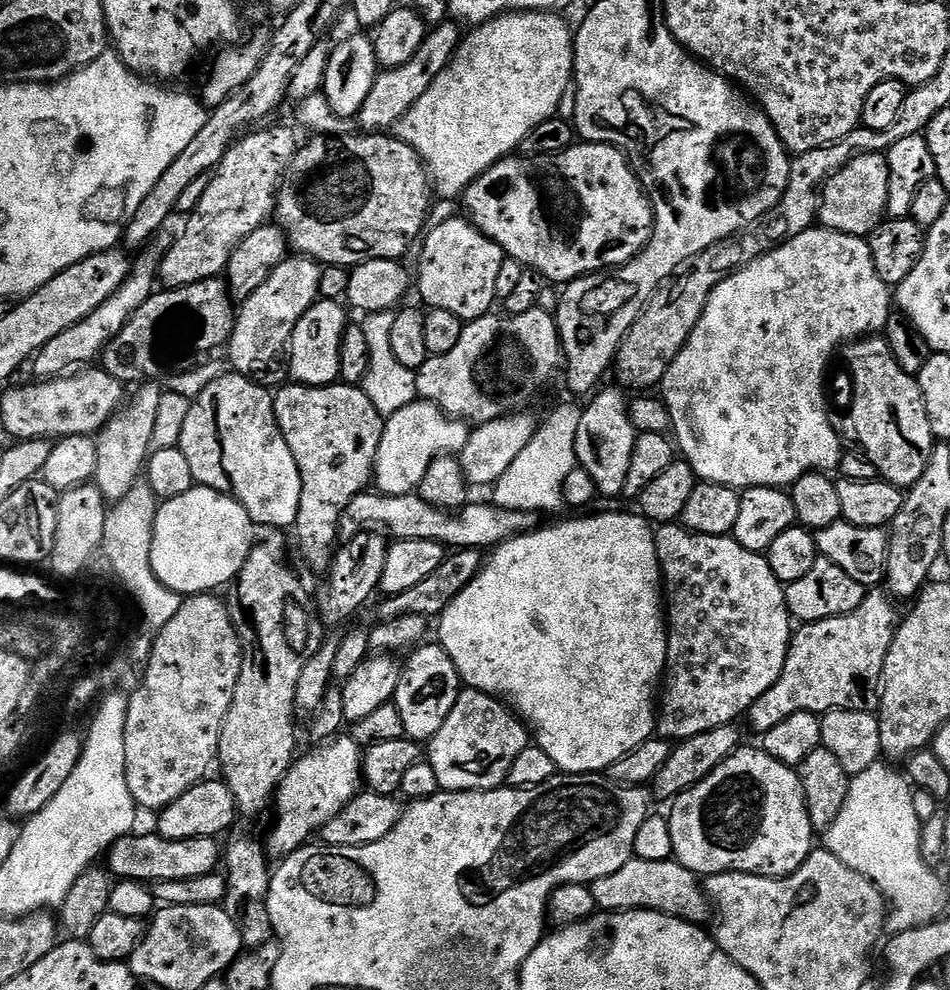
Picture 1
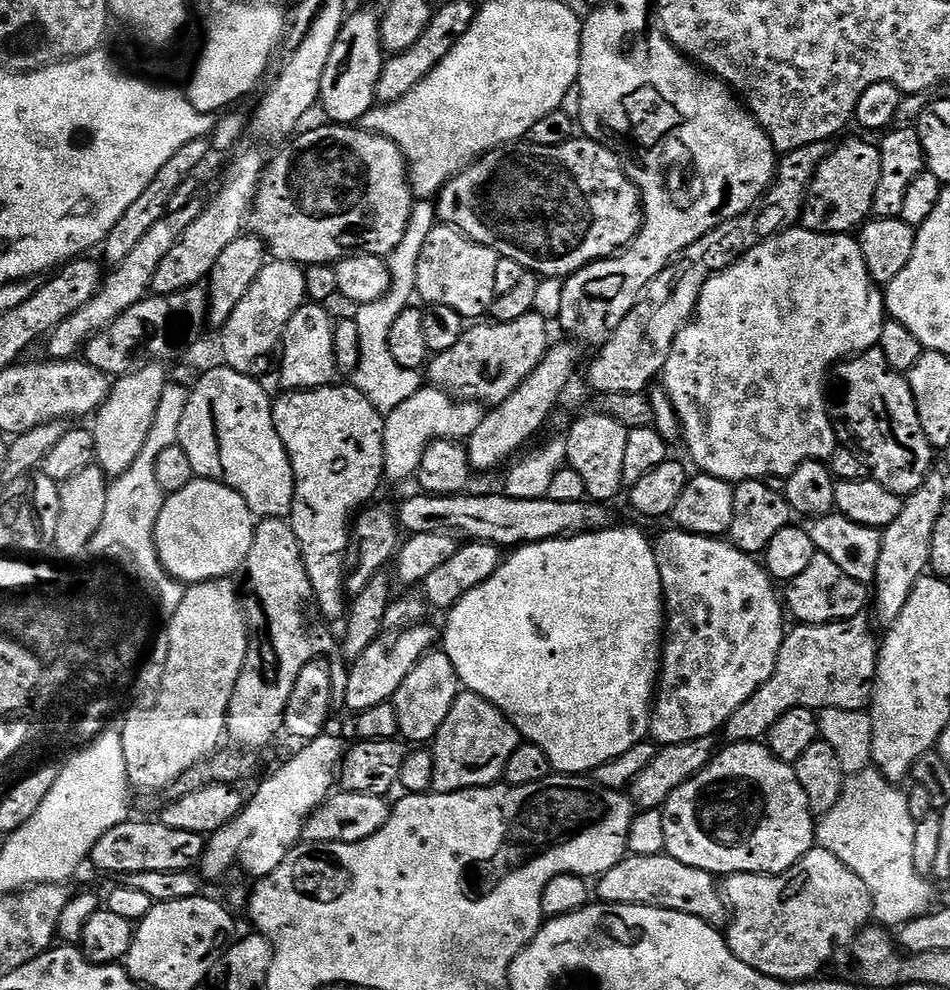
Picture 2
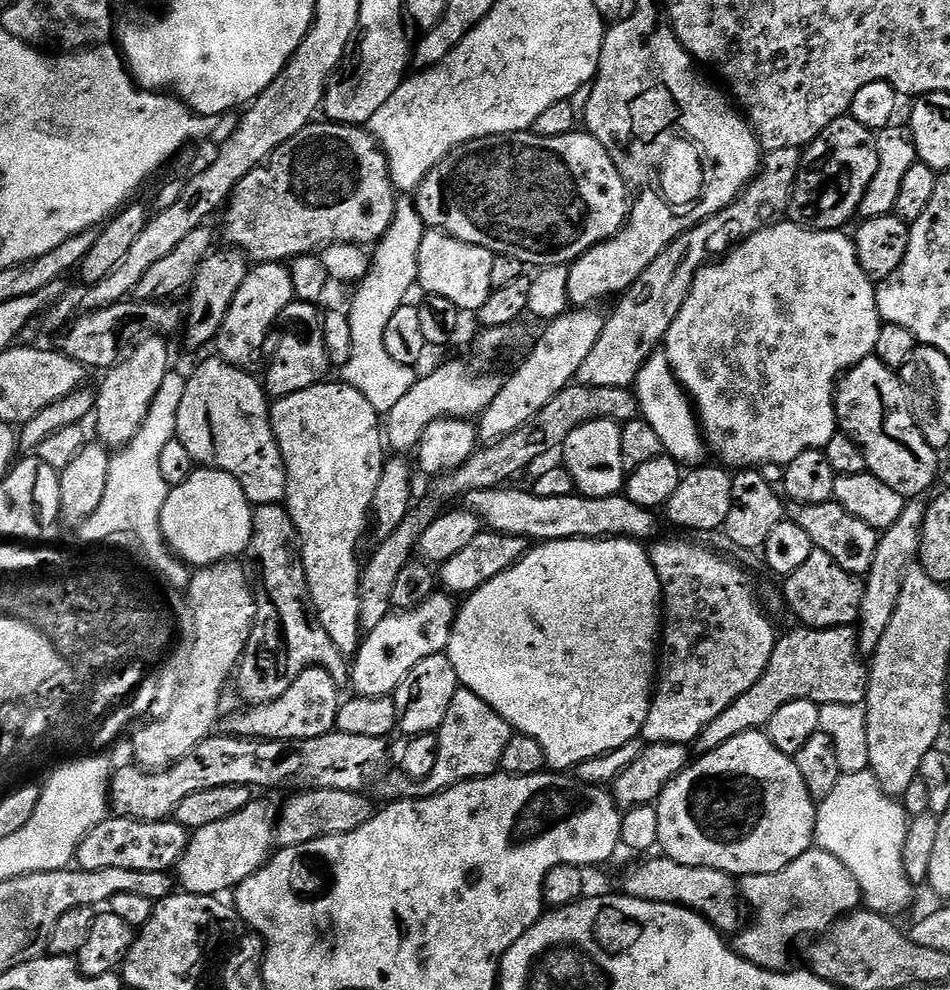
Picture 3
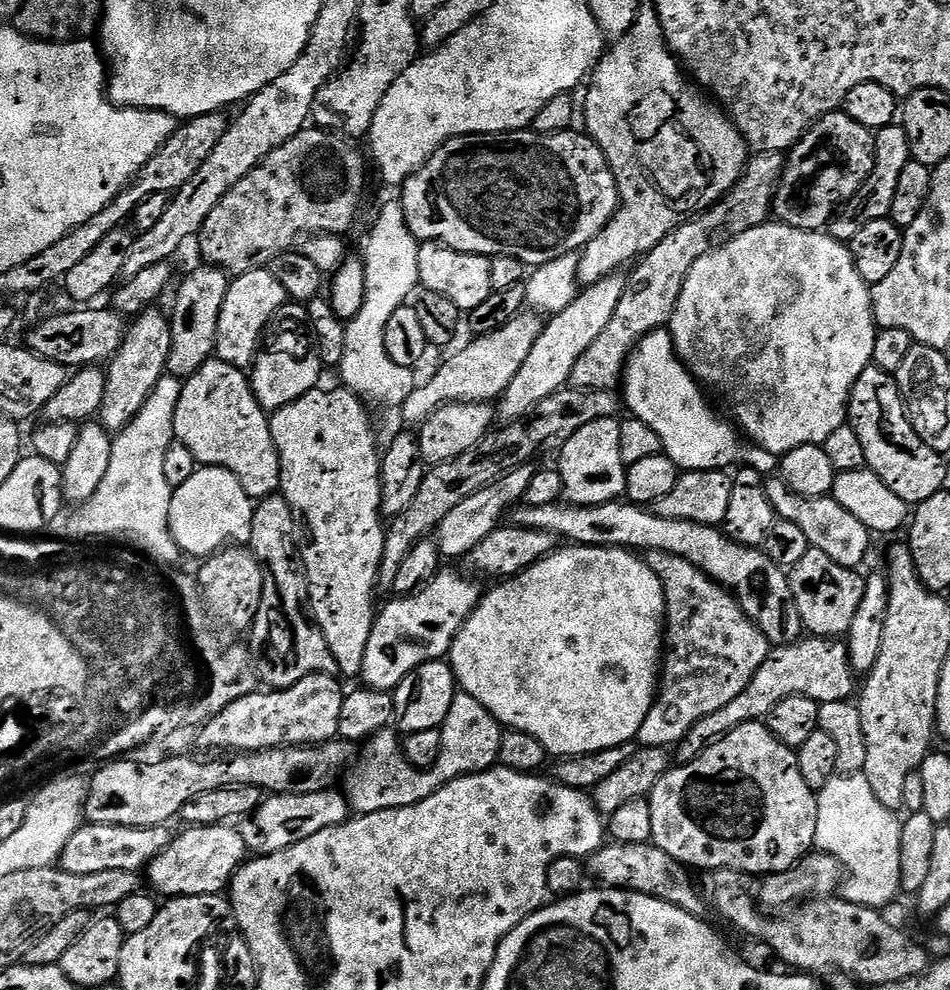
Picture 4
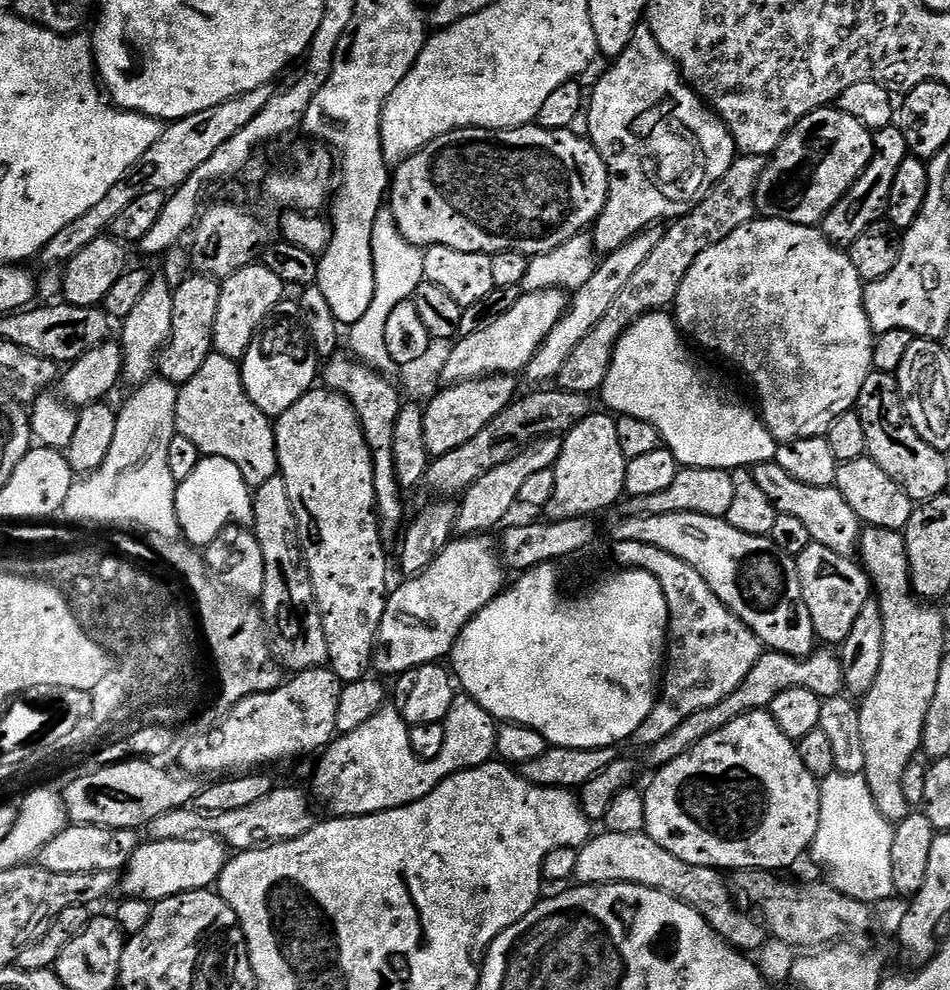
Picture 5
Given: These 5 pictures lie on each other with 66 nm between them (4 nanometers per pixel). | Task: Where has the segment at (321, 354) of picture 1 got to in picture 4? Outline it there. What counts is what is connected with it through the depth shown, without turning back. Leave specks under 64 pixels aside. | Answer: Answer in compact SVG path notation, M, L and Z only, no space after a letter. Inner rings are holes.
M288 316L284 320L284 332L292 336L289 340L276 340L272 344L272 349L261 351L257 355L255 364L250 369L250 383L252 393L256 395L256 400L269 413L274 413L282 406L302 398L302 394L312 391L321 383L320 368L320 344L315 338L308 338L308 341L299 340L298 337L306 332L306 324L303 319L295 320Z

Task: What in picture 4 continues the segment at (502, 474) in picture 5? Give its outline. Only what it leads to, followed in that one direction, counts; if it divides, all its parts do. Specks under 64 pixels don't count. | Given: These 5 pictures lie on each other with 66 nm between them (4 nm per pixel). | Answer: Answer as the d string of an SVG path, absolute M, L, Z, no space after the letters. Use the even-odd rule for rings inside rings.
M531 467L515 468L513 472L508 472L502 478L495 480L493 484L487 484L482 490L470 494L470 498L458 502L458 506L454 506L454 510L450 510L446 518L442 518L442 522L436 527L434 533L436 545L440 547L441 557L467 557L468 553L474 550L474 546L478 546L482 538L486 538L486 534L501 527L503 520L500 519L507 514L508 508L510 512L523 501L526 486L530 486L532 474Z

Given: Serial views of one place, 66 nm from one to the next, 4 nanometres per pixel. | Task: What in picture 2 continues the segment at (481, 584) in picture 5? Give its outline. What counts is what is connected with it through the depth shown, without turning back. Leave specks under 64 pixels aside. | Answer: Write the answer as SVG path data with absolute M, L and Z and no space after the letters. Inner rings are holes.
M425 622L416 628L395 633L389 644L378 639L349 667L350 690L346 690L346 708L355 714L362 710L370 710L370 706L389 703L395 697L396 691L402 686L406 674L414 670L414 666L423 656L433 651L438 644L438 632L431 628L431 623Z

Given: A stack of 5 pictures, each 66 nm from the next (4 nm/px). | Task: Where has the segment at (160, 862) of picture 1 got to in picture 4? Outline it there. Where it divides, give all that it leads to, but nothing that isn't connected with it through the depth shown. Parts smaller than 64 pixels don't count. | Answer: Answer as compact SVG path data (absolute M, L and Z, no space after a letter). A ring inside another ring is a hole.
M88 822L68 840L58 866L70 874L96 874L105 870L141 871L172 843L174 836L169 830L167 825L140 828Z

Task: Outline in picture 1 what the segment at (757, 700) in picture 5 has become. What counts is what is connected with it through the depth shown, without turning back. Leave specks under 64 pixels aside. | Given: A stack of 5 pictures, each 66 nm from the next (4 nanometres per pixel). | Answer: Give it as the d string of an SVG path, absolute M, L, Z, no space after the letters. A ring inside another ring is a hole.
M883 587L865 591L862 606L845 616L826 618L822 622L800 624L788 644L786 666L782 674L746 713L746 721L756 734L778 726L790 714L830 710L876 712L884 679L886 654L894 642L898 627L897 601Z

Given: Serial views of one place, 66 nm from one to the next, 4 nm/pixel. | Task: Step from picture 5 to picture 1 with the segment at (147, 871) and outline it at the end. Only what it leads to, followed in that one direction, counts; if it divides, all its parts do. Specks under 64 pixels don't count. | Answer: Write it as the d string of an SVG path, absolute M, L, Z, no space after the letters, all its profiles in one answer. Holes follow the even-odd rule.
M340 734L335 738L316 746L313 752L308 752L289 768L282 778L274 797L274 812L276 808L276 825L272 828L272 837L266 840L266 852L269 857L283 858L292 852L305 847L319 833L324 824L334 818L355 797L360 795L364 784L364 753L362 746L354 742L350 734Z

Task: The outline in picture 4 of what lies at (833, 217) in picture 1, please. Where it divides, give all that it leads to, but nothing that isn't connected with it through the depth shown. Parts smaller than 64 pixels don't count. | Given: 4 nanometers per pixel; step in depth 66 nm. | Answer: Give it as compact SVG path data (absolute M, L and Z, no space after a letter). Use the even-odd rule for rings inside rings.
M842 110L826 114L813 128L800 139L787 153L784 173L776 183L776 193L772 199L772 211L775 219L782 224L789 224L798 230L819 232L831 225L832 217L844 207L844 204L858 194L862 182L874 170L876 161L876 137L873 129L854 122Z

